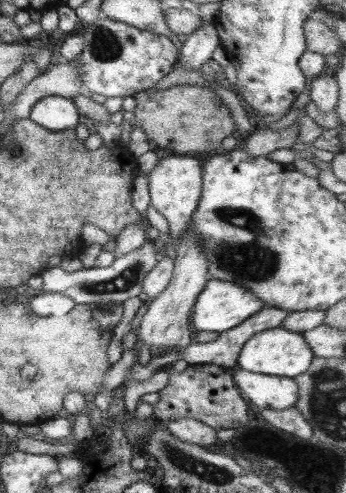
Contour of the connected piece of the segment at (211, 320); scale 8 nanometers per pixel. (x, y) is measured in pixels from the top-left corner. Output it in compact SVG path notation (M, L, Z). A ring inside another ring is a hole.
M210 278L206 288L199 294L197 302L191 310L190 324L193 331L214 331L222 333L240 325L245 319L258 313L265 303L258 301L248 289L234 285L230 281L218 281Z

